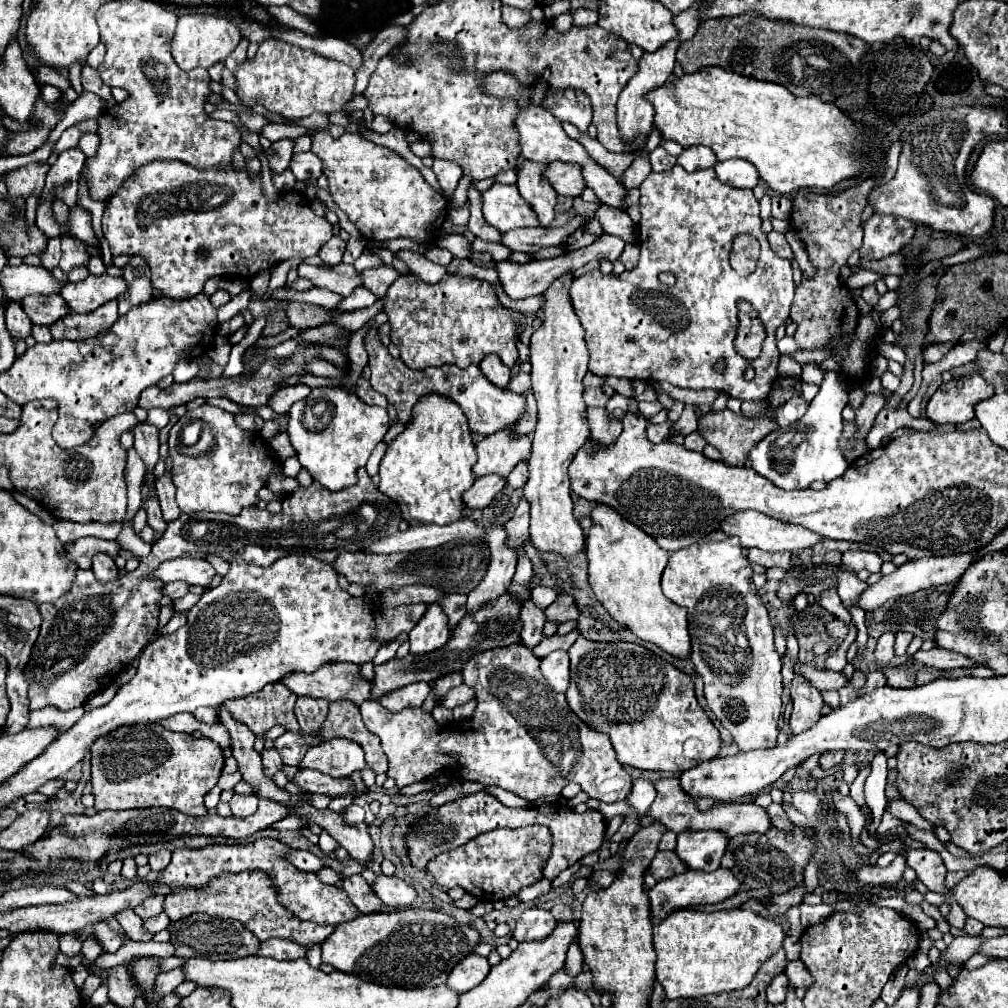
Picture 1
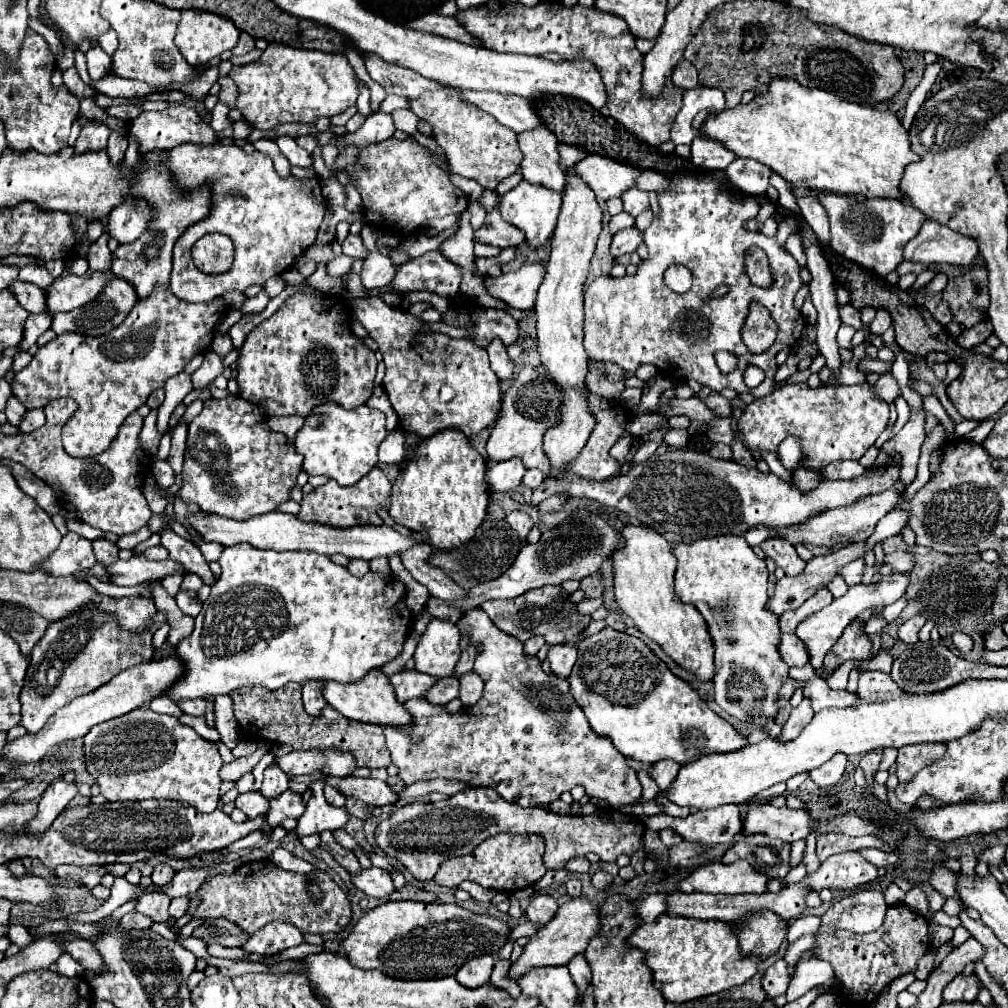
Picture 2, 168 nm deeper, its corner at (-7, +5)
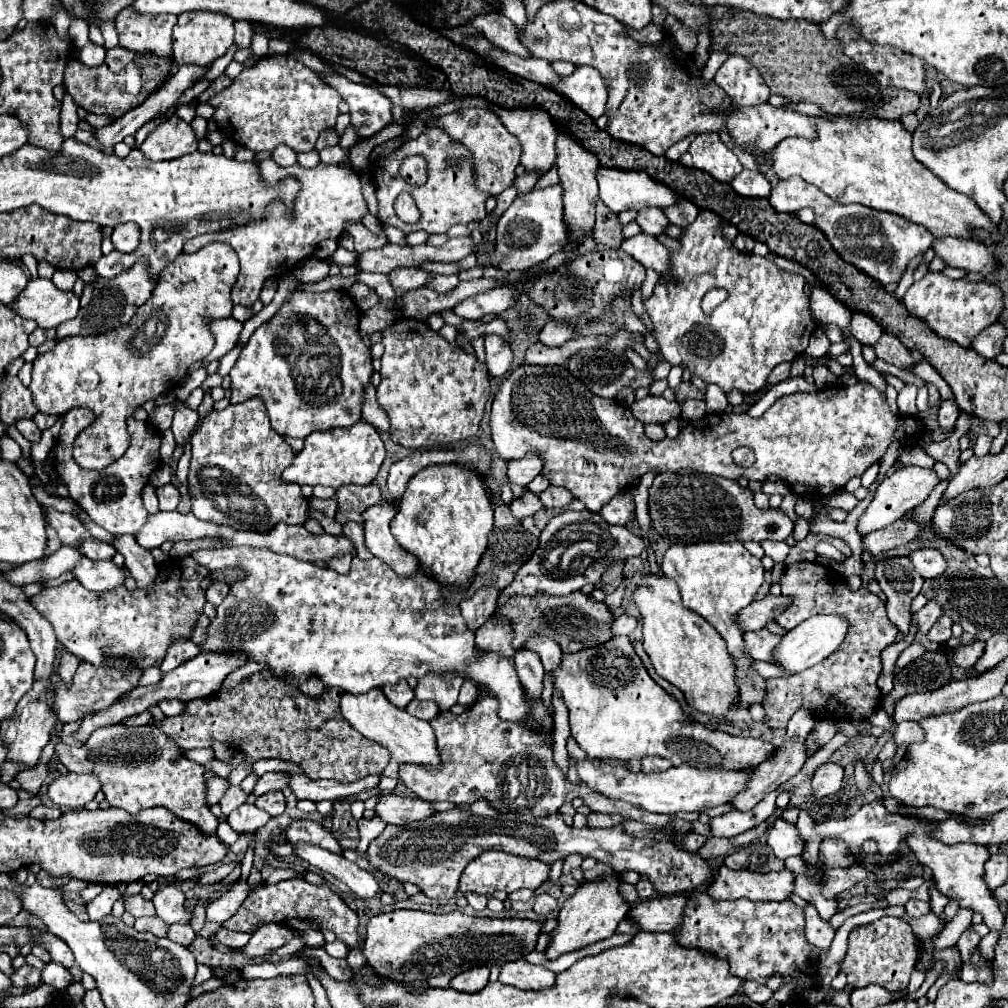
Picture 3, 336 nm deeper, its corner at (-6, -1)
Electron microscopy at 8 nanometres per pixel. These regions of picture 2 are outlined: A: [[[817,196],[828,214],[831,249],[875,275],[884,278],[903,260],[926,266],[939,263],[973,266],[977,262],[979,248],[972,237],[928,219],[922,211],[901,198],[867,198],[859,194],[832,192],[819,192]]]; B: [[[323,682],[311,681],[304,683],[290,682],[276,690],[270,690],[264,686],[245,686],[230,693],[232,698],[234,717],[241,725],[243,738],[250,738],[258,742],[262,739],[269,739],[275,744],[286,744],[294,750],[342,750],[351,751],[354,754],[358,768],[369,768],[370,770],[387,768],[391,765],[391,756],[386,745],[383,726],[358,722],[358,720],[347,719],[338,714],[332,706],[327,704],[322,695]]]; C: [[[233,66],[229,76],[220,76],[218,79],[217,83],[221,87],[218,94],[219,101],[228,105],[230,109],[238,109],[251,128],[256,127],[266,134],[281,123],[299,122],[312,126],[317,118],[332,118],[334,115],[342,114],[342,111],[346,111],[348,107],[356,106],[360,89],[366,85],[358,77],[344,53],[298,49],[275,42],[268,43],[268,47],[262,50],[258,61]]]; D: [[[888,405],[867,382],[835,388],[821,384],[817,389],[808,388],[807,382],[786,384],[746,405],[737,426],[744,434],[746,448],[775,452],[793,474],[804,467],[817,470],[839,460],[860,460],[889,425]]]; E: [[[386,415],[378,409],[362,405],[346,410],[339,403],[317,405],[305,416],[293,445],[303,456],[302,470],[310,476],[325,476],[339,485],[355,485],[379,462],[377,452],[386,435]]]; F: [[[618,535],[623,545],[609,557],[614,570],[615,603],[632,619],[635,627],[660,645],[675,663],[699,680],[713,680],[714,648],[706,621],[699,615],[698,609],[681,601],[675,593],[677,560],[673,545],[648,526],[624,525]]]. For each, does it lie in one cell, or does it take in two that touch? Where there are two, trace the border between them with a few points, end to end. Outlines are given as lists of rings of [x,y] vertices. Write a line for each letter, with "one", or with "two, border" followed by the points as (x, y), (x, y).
A: two, border (926, 217), (918, 232), (903, 247), (903, 259)
B: two, border (303, 686), (300, 698), (303, 708), (308, 714), (319, 715), (326, 703)
C: two, border (229, 76), (238, 89), (234, 102), (235, 107)
D: two, border (775, 452), (777, 445), (787, 435), (794, 434), (801, 442), (802, 464), (804, 466)
E: one
F: one

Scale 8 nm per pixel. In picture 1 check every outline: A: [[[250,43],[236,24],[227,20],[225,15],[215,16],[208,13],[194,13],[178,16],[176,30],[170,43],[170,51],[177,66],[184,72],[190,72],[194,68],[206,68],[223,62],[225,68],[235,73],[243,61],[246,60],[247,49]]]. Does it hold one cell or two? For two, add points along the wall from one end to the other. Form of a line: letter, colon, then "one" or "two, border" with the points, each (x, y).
A: two, border (242, 37), (224, 58), (224, 62)

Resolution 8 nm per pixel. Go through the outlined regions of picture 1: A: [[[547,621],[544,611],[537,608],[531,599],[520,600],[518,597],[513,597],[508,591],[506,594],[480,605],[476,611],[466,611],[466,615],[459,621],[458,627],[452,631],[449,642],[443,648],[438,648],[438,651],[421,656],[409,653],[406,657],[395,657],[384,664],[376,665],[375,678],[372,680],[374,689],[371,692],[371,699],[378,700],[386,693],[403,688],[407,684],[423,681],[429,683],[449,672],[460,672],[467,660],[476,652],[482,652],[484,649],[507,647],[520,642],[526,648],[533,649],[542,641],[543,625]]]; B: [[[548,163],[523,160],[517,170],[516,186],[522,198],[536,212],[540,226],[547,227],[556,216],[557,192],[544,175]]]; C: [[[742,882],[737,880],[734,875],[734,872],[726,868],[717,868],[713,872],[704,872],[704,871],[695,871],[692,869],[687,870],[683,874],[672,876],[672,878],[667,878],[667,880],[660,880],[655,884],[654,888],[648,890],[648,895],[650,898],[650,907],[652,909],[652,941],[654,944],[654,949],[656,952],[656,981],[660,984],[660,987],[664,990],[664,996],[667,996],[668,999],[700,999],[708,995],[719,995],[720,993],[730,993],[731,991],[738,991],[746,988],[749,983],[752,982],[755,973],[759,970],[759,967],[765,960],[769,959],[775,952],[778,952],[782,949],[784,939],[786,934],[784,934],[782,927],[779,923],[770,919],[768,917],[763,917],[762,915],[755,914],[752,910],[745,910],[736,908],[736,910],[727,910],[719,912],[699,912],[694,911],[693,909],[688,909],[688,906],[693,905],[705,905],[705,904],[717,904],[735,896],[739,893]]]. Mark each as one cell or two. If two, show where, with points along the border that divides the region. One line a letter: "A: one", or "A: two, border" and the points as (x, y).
A: two, border (524, 601), (519, 614), (522, 622), (521, 641)
B: one
C: two, border (687, 909), (678, 908), (672, 910), (662, 919), (653, 920)

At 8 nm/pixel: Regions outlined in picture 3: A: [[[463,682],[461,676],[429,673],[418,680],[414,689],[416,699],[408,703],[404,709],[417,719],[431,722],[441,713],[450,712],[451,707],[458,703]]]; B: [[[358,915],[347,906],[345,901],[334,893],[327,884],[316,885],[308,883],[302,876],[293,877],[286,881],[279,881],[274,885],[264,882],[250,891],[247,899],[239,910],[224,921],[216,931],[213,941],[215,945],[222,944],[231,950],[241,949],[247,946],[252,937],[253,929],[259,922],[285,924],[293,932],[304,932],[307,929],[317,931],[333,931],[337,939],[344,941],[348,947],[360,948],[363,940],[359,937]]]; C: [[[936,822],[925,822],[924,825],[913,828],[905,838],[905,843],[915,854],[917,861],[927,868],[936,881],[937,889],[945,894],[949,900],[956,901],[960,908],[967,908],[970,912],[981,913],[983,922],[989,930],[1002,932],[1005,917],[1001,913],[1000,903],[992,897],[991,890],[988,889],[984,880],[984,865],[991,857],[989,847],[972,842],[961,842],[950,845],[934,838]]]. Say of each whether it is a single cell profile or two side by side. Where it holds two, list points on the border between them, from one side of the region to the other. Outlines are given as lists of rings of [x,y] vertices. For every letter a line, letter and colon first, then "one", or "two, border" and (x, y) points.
A: two, border (416, 699), (432, 700), (438, 707), (439, 714)
B: two, border (222, 925), (224, 928), (231, 930), (242, 930), (251, 933)
C: one

